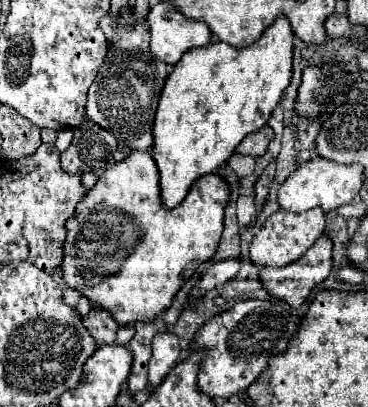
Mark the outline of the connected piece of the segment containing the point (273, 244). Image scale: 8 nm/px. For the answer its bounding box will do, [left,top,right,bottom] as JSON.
[250,209,326,267]

